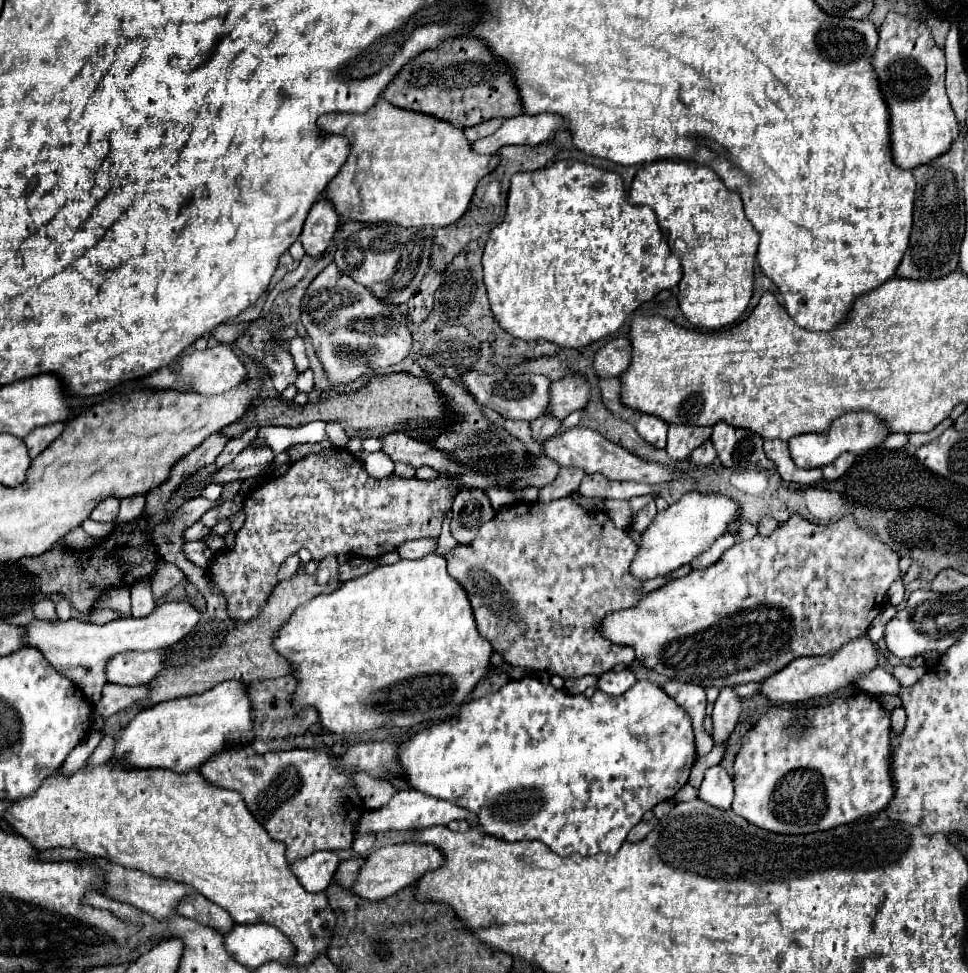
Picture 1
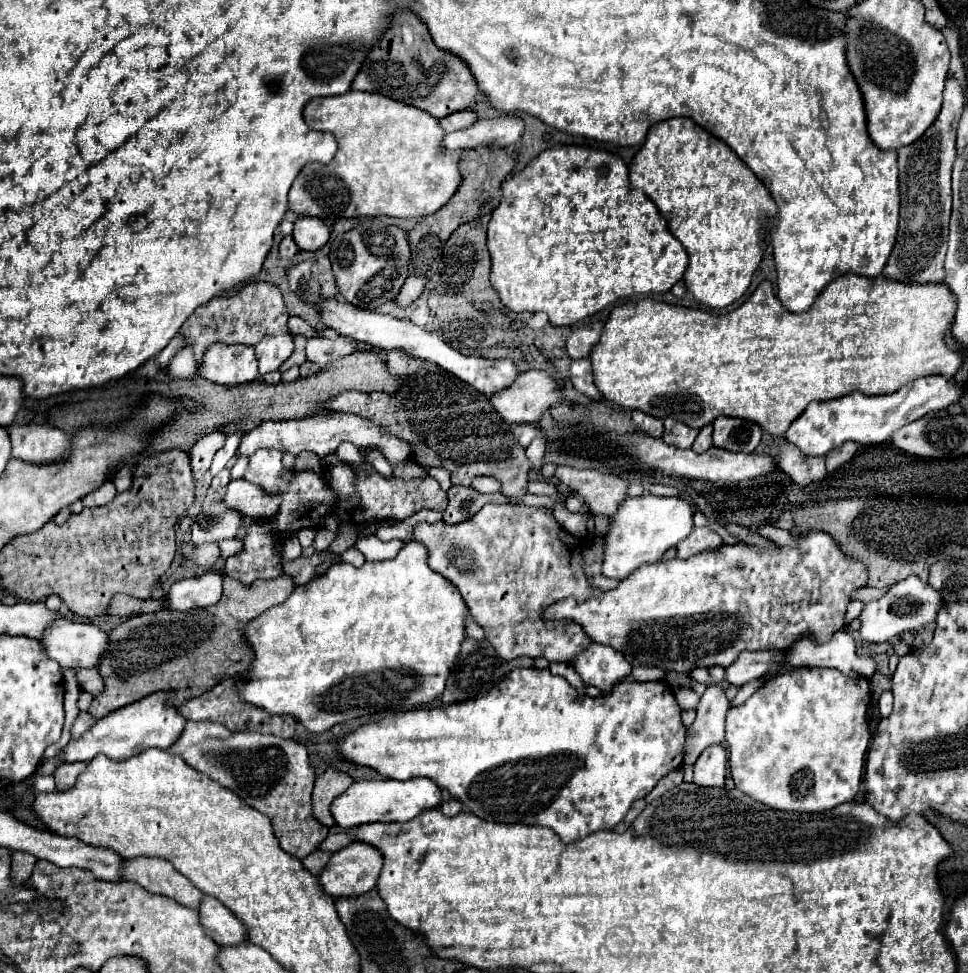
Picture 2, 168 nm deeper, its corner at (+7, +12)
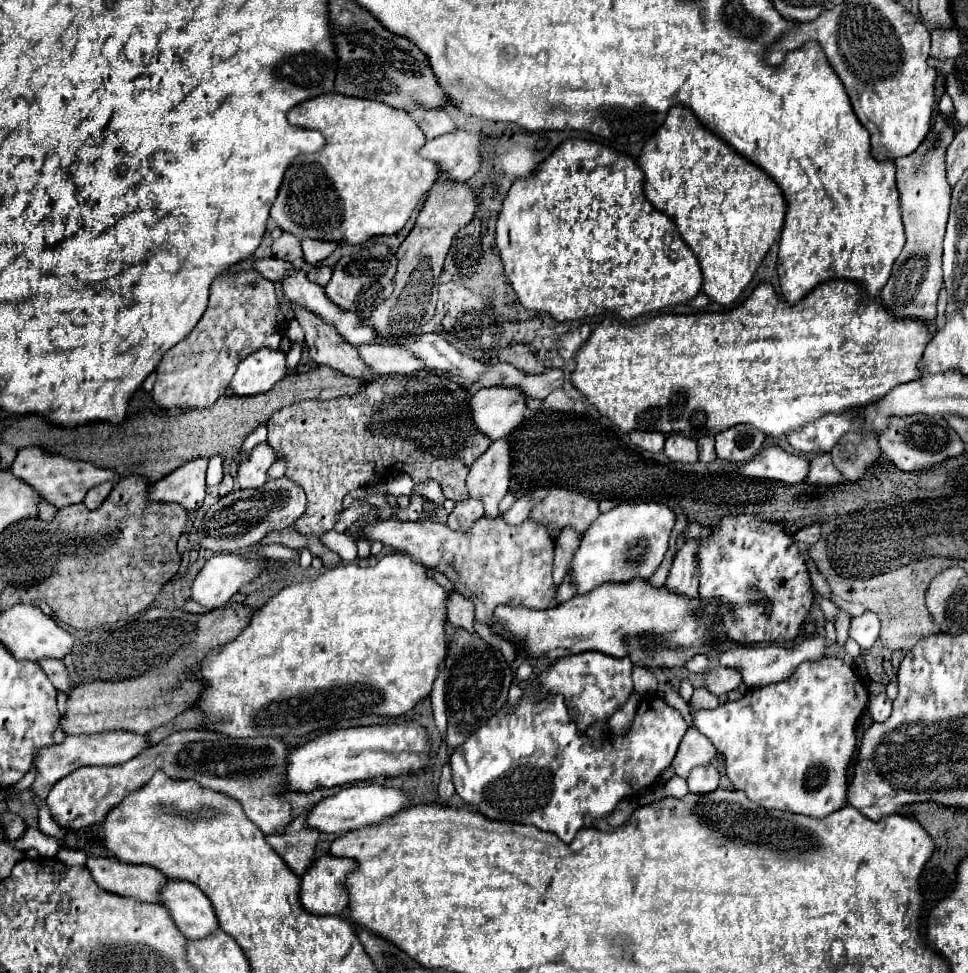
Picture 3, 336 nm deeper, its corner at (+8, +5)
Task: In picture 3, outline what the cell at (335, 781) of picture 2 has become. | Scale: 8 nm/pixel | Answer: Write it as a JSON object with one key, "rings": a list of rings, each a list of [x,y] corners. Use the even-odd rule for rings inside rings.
{"rings":[[[305,814],[295,818],[287,826],[285,834],[271,834],[265,838],[297,876],[303,876],[309,864],[313,862],[313,850],[320,834],[317,830],[307,828],[303,820]]]}

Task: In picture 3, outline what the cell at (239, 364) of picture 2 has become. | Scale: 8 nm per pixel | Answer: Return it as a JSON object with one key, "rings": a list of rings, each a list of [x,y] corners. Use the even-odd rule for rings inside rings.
{"rings":[[[263,348],[247,356],[233,380],[231,388],[237,396],[253,396],[271,390],[281,378],[287,376],[287,354],[283,350]]]}

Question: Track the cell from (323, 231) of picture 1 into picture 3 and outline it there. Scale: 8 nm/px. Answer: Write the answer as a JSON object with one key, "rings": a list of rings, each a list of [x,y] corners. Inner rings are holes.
{"rings":[[[307,240],[307,242],[303,242],[305,262],[317,264],[317,262],[325,260],[327,256],[331,256],[335,248],[337,248],[337,244],[321,244],[321,240]]]}

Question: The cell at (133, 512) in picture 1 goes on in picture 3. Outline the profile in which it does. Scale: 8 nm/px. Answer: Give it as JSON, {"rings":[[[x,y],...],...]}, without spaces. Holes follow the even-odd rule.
{"rings":[[[23,448],[17,452],[17,458],[11,466],[11,472],[29,484],[47,504],[53,504],[55,508],[65,508],[77,502],[83,502],[85,492],[105,480],[115,480],[117,474],[105,472],[89,462],[73,462],[65,456],[45,456],[45,452],[37,452],[37,448]]]}

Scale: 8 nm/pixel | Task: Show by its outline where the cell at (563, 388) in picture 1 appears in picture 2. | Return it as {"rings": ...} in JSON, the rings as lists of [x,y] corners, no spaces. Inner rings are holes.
{"rings":[[[526,371],[518,383],[490,401],[506,423],[538,423],[544,411],[560,405],[562,397],[564,391],[546,371]]]}

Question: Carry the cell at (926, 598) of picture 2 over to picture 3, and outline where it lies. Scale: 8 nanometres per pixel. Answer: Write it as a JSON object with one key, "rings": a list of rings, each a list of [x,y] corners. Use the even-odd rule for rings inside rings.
{"rings":[[[865,612],[851,620],[849,638],[853,638],[861,648],[871,648],[879,636],[879,620],[873,612]]]}

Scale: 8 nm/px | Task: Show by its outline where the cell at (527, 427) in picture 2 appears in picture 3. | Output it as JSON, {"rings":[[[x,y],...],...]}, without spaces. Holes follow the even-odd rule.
{"rings":[[[507,440],[493,442],[485,454],[481,454],[467,476],[469,496],[477,498],[485,506],[487,518],[499,516],[499,502],[509,490],[511,460]]]}

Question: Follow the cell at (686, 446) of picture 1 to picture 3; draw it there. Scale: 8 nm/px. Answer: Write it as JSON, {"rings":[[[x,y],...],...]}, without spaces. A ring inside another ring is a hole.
{"rings":[[[669,436],[665,442],[665,454],[673,462],[695,464],[697,462],[697,444],[695,440],[685,440],[685,436]]]}

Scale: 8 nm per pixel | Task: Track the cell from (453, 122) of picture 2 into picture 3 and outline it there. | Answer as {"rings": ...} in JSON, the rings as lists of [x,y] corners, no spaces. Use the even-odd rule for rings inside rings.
{"rings":[[[415,106],[415,108],[409,110],[409,114],[419,124],[419,128],[427,136],[427,140],[433,140],[433,138],[437,138],[441,134],[449,134],[449,132],[457,130],[455,122],[451,120],[451,116],[443,108]]]}

